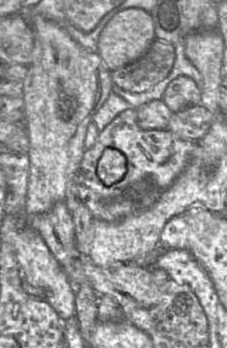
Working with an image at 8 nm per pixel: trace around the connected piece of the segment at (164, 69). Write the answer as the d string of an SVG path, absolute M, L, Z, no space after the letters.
M156 38L140 59L111 71L111 78L127 92L142 93L166 79L174 62L174 45Z

